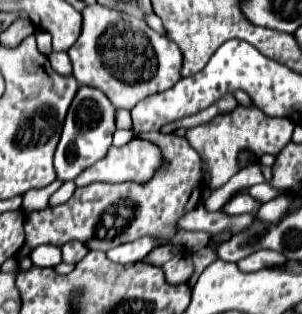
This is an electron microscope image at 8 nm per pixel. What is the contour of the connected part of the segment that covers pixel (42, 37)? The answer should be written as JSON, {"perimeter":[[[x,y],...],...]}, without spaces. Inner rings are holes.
{"perimeter":[[[38,29],[38,33],[36,33],[36,41],[38,41],[38,51],[40,51],[42,55],[50,55],[50,51],[52,51],[52,45],[50,45],[50,35],[48,35],[46,31]]]}

